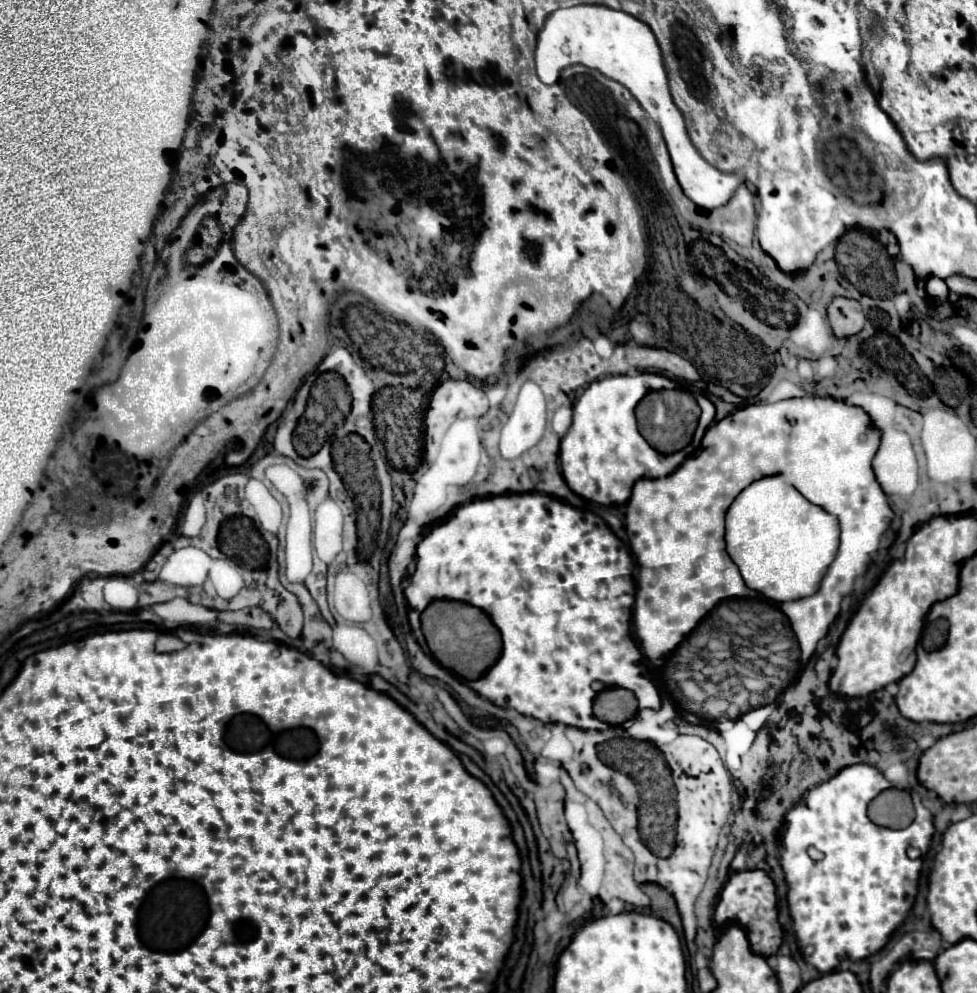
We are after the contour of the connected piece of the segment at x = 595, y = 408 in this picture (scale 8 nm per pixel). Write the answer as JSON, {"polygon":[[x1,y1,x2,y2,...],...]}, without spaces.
{"polygon":[[640,372,634,376,608,376,592,382,576,400,574,422,560,444,562,476,570,490,596,504,621,506,628,502,636,480,664,478,672,474,686,460,688,450,668,456,658,454,638,432,634,408,644,394,677,386,674,380,652,372]]}

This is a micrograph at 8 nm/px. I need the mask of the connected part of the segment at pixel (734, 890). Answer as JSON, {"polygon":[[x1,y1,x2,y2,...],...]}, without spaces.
{"polygon":[[744,870,732,874,716,904,714,920,718,926,726,926,730,922,742,924,748,932,752,950,760,956,772,956,782,946,782,928,778,924,778,908,776,908,776,886,764,870]]}

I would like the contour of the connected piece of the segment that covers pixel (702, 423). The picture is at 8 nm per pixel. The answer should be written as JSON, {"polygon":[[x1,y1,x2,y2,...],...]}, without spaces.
{"polygon":[[699,394,699,404,701,408,701,414,698,422,698,428,696,428,696,440,694,444,698,444,706,432,706,428,712,424,715,420,716,409,714,404,708,400,708,397,704,394]]}

